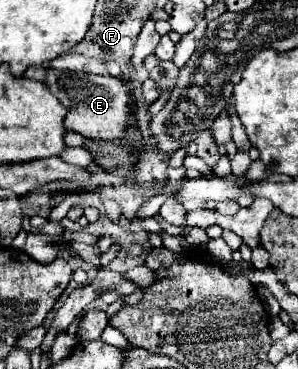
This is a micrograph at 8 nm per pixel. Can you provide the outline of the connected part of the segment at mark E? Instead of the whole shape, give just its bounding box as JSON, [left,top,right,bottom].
[46,70,132,140]

